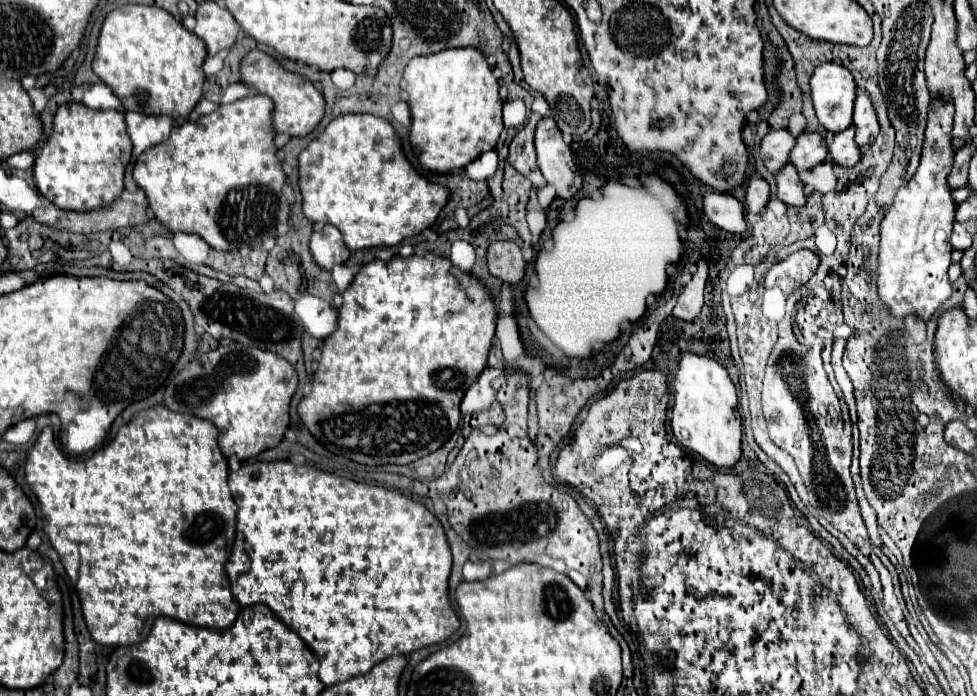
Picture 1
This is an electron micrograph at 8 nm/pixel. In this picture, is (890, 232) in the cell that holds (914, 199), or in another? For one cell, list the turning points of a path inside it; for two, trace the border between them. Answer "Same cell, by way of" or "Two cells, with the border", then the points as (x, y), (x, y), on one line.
Same cell, by way of (904, 214)

